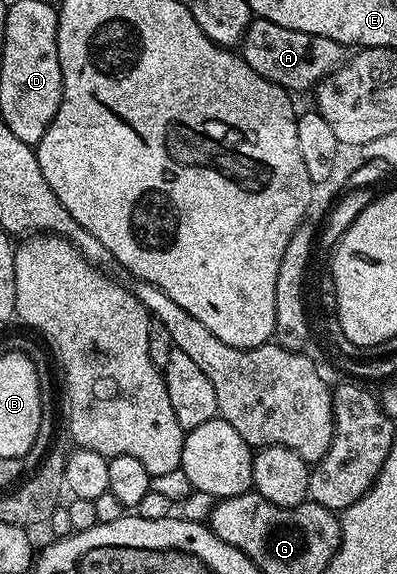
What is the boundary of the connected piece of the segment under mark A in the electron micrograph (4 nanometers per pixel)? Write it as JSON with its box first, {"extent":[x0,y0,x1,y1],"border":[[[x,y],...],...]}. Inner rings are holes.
{"extent":[240,17,344,93],"border":[[[261,17],[251,18],[246,36],[240,44],[242,59],[260,77],[278,83],[286,91],[297,93],[317,88],[326,76],[330,75],[344,62],[343,44],[332,41],[328,37],[320,37],[312,33],[300,33],[296,29],[284,29],[284,25],[276,25],[276,21]]]}

